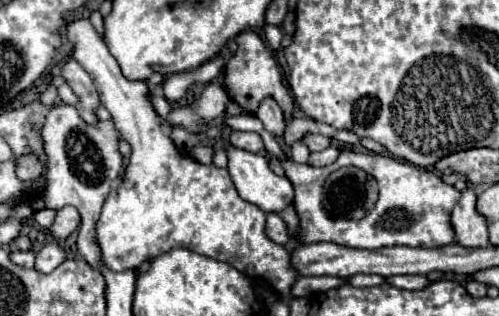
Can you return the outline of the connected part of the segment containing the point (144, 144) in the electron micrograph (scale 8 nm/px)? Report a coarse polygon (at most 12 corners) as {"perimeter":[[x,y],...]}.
{"perimeter":[[89,20],[67,22],[131,146],[95,228],[101,262],[171,248],[235,266],[281,300],[297,272],[227,170],[175,146],[149,86]]}

